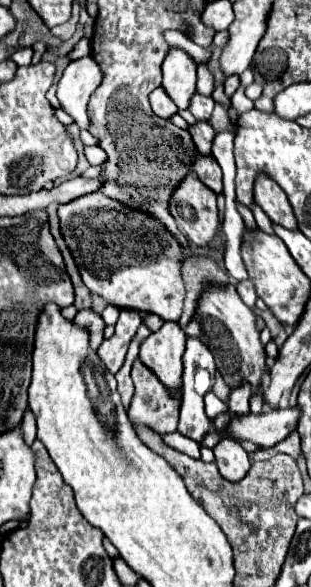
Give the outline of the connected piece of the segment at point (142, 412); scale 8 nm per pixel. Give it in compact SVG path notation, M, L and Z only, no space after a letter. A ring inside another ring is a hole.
M140 359L132 365L132 379L136 393L128 407L130 421L134 425L146 425L160 435L176 431L182 397L174 397Z

